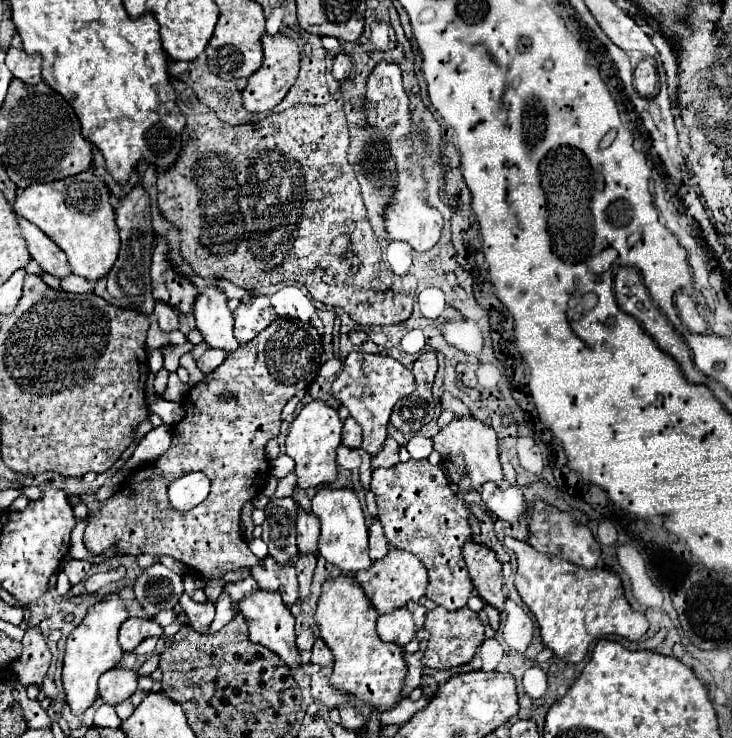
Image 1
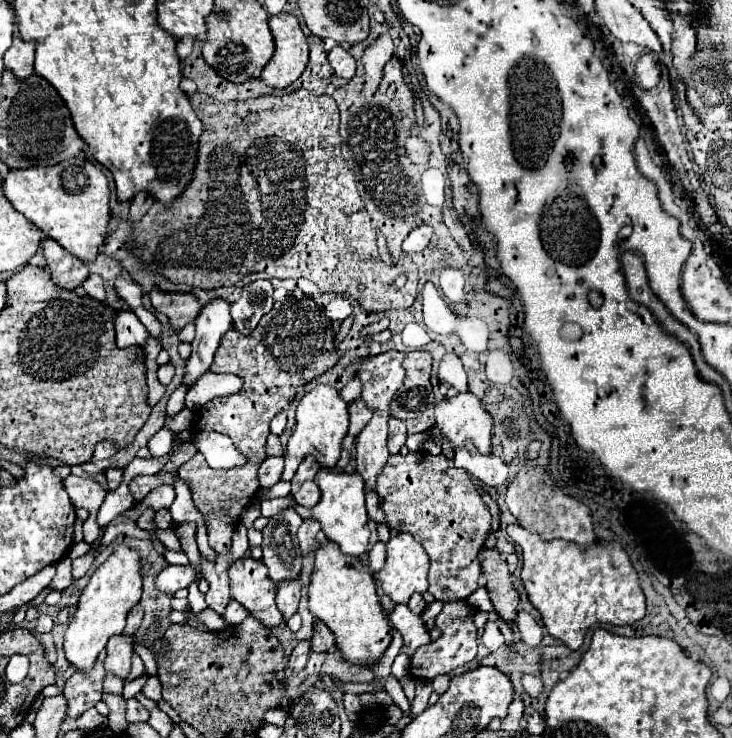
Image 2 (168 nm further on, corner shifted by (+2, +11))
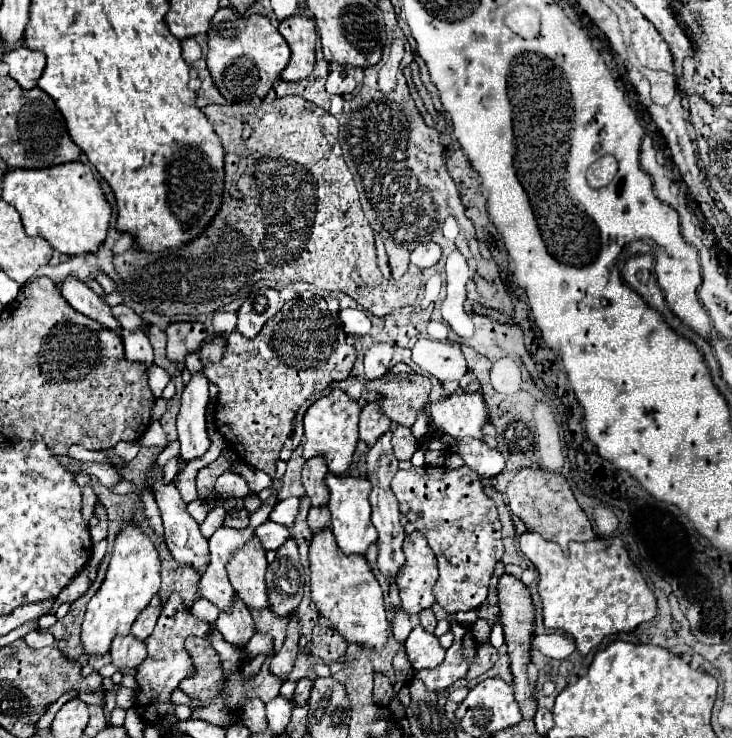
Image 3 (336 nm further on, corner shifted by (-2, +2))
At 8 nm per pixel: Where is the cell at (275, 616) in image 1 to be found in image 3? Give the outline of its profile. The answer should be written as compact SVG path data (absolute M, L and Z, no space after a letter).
M251 538L249 544L233 554L227 564L229 582L235 588L235 594L241 596L249 610L269 610L267 586L265 586L267 560L265 550L257 538Z

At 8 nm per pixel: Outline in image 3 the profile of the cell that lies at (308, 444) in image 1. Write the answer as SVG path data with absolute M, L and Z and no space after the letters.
M333 390L331 394L311 404L309 410L305 412L303 458L309 460L313 456L323 456L331 474L343 474L353 460L353 452L359 440L359 434L357 434L359 412L361 412L361 406L355 400L351 400L343 390Z

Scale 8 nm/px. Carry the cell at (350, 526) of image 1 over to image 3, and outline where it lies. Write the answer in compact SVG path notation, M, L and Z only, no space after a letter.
M327 474L325 484L329 488L329 512L331 512L331 530L337 538L339 548L345 554L365 554L367 548L377 540L377 530L371 524L371 506L367 494L371 490L367 478L353 478L353 476L335 476Z

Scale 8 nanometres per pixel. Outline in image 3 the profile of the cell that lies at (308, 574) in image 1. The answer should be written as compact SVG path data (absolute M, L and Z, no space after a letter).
M311 508L309 516L307 516L307 524L311 528L311 532L319 532L323 528L329 526L329 510L325 508Z

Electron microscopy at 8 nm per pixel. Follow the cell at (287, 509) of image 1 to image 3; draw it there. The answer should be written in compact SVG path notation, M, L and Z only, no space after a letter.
M287 538L287 542L283 542L267 570L267 594L271 602L271 612L277 616L291 614L303 598L305 578L299 570L303 566L299 562L297 542L293 540L295 538Z

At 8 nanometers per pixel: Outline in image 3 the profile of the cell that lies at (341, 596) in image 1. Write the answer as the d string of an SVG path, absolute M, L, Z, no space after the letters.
M329 528L321 534L313 534L309 546L311 562L311 600L315 602L319 614L329 620L331 628L347 640L347 644L357 644L373 652L381 652L389 638L389 622L383 602L383 592L375 580L365 556L341 554L333 532Z

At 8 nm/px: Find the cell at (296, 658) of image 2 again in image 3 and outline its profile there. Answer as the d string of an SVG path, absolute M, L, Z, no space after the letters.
M303 676L303 678L297 682L297 686L295 686L295 694L293 694L293 702L295 702L297 706L299 706L299 704L305 704L305 702L309 700L311 686L313 686L313 682L311 682L307 676Z

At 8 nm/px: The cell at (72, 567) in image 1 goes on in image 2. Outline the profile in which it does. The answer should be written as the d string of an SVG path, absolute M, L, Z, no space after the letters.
M65 557L57 563L57 573L49 583L49 591L63 591L71 585L71 559Z

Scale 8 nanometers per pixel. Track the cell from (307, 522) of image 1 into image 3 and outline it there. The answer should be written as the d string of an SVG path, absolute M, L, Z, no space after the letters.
M315 456L305 462L303 466L303 488L307 498L311 500L311 506L325 506L329 492L325 490L325 476L327 476L327 466L321 456Z

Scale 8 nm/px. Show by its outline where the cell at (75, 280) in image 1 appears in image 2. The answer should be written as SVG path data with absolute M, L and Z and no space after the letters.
M89 275L89 279L83 283L83 289L97 301L107 301L105 299L105 285L103 285L103 279L99 275Z

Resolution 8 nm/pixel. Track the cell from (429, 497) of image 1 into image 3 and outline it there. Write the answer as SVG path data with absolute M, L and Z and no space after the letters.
M421 466L399 470L391 480L391 488L399 500L399 510L425 534L439 568L439 580L433 588L435 602L445 612L475 610L487 598L489 578L495 564L503 556L501 522L495 502L485 496L481 480L473 470L461 466L457 470L445 466Z

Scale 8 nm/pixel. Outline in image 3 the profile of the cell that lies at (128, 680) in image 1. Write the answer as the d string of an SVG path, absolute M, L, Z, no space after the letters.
M129 634L129 636L117 636L111 644L109 654L111 654L113 666L117 666L119 670L133 670L145 660L147 648L145 648L145 642Z

